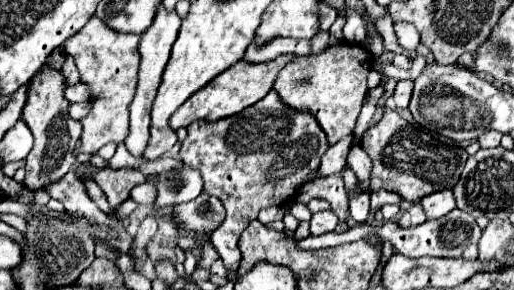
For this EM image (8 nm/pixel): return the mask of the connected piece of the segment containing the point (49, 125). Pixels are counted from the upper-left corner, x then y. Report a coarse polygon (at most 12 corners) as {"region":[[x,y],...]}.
{"region":[[63,75],[29,81],[23,121],[35,143],[23,185],[41,191],[77,163],[79,121],[67,117]]}

